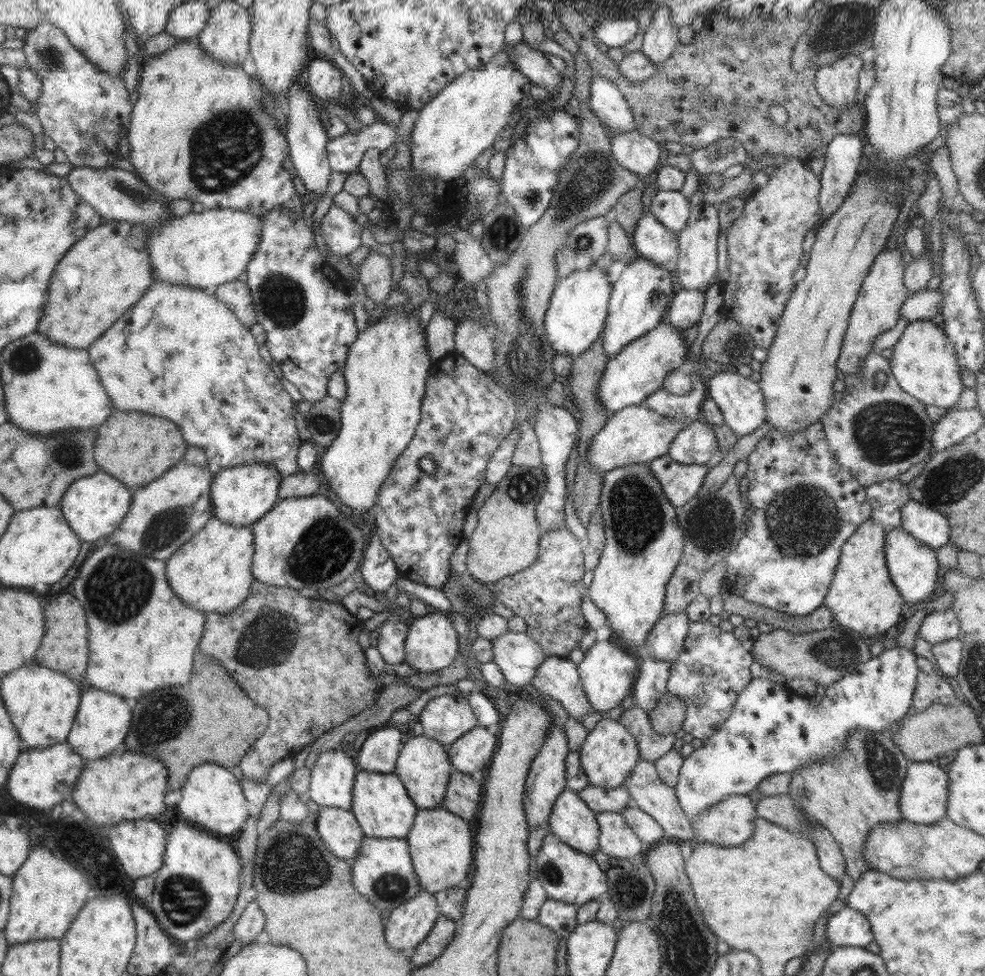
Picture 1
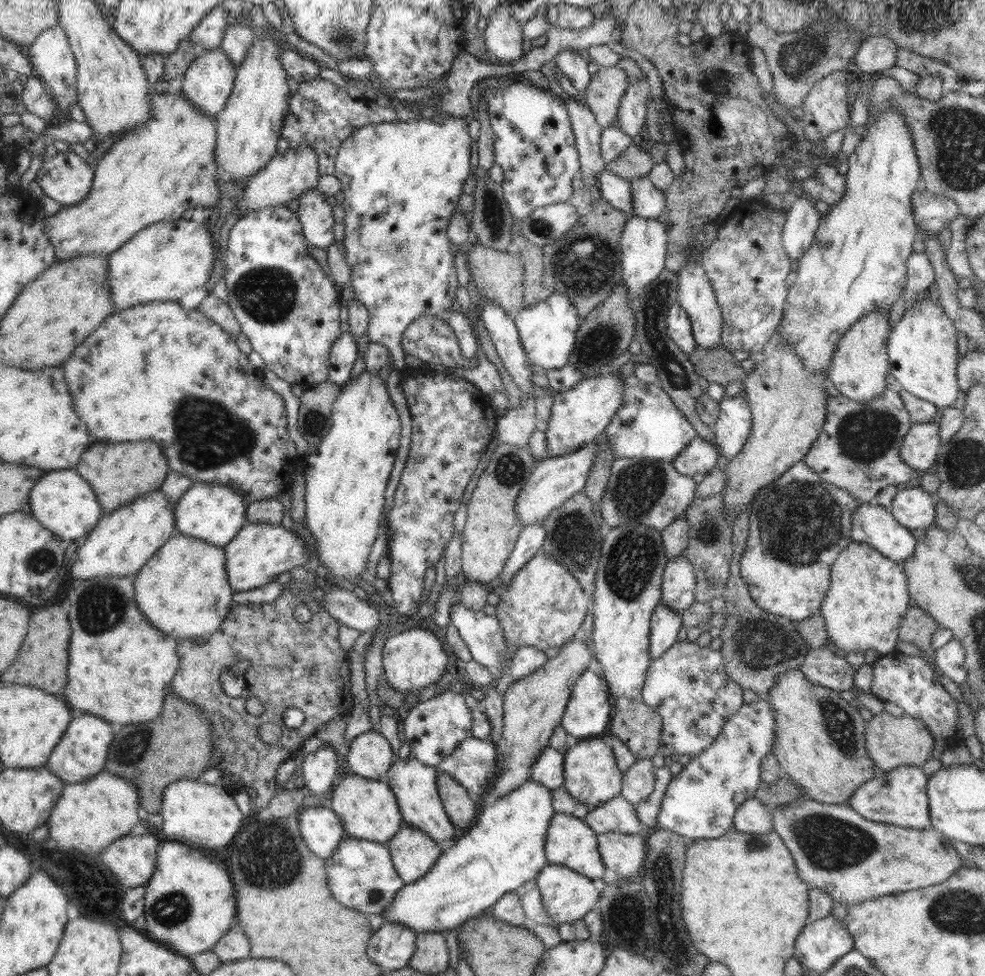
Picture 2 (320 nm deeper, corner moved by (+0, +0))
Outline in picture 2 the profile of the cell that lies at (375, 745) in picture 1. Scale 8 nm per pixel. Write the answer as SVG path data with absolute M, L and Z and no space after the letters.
M375 731L354 738L345 753L354 775L378 780L386 779L394 756L388 739Z

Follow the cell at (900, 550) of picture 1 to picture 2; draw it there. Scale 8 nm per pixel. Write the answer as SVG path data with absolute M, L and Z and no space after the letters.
M860 503L860 508L856 508L850 538L869 544L898 564L912 556L917 541L910 529L899 524L890 511L873 503Z

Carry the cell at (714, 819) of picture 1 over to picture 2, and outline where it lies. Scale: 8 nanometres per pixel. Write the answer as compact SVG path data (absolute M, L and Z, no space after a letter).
M756 797L749 798L736 810L734 828L745 833L766 834L773 830L771 813Z

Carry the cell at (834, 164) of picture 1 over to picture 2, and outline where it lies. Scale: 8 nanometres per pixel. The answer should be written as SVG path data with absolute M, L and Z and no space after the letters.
M800 195L786 212L782 245L792 261L802 258L815 239L822 213L814 207L814 203L815 201L810 197Z

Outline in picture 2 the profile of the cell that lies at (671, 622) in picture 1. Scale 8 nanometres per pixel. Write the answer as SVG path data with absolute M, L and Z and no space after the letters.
M686 555L667 560L662 573L662 602L681 614L695 600L695 574Z

